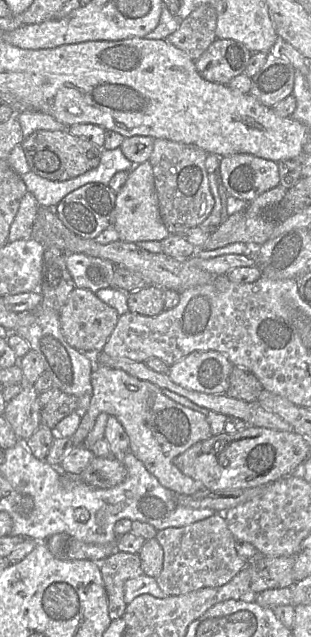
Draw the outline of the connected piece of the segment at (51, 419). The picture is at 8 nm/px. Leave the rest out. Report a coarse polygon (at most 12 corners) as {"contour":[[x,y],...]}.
{"contour":[[51,387],[38,397],[41,426],[54,429],[78,407]]}

